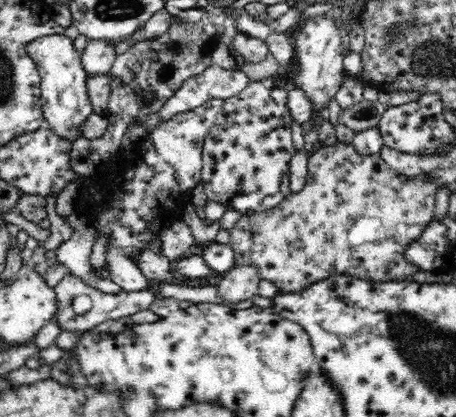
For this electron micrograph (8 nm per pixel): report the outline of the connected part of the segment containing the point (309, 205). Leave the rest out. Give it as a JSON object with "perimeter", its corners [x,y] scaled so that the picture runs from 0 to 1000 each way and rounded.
{"perimeter":[[[739,341],[728,350],[704,350],[704,355],[684,367],[675,376],[675,417],[667,451],[660,458],[636,463],[612,487],[612,492],[586,506],[546,511],[524,523],[524,530],[504,549],[504,583],[511,600],[511,635],[515,638],[559,638],[566,650],[568,667],[596,676],[612,703],[654,703],[671,693],[678,683],[691,681],[695,674],[706,674],[728,662],[757,657],[776,662],[794,671],[820,671],[831,676],[884,671],[895,659],[919,652],[914,638],[893,628],[884,602],[893,597],[897,578],[906,578],[923,564],[932,540],[945,530],[950,506],[954,506],[954,463],[963,456],[961,444],[947,432],[947,420],[939,420],[934,410],[897,424],[879,420],[864,405],[857,405],[836,379],[831,369],[798,374],[783,367],[772,345],[759,348]]]}

